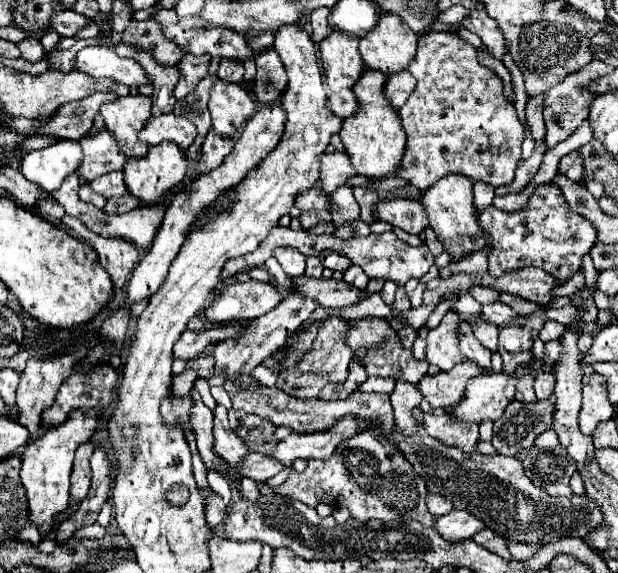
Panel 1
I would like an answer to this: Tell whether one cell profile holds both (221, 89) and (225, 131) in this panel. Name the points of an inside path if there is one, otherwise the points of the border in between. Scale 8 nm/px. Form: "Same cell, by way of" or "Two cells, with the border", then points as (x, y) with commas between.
Same cell, by way of (227, 109)

